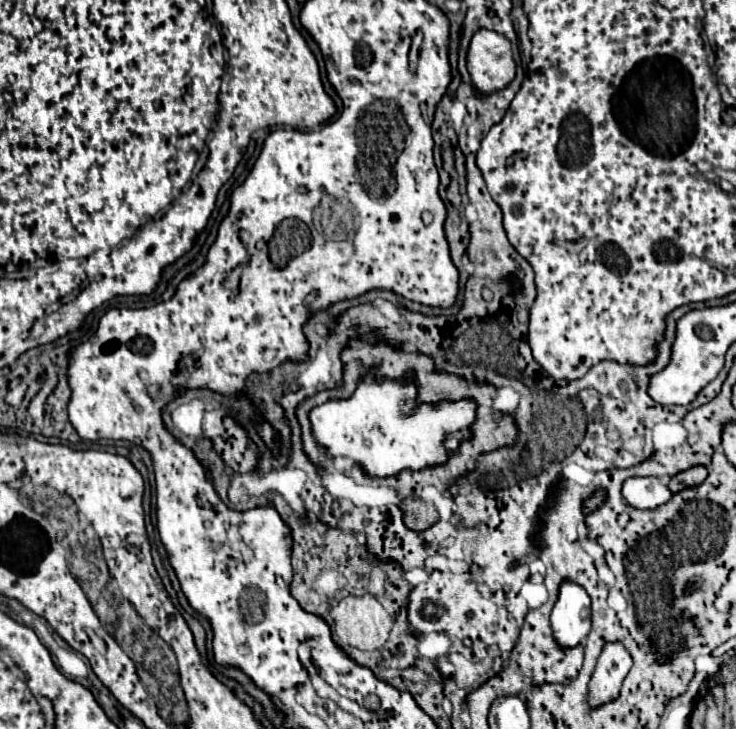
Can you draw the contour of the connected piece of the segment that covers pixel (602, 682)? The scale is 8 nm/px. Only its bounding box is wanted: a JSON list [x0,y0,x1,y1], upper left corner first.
[589,641,633,707]

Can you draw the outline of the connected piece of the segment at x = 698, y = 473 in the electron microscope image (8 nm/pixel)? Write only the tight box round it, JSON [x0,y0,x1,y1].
[669,465,707,493]

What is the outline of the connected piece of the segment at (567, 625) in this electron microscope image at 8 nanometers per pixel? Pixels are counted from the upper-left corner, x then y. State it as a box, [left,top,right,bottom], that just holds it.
[551,581,591,647]

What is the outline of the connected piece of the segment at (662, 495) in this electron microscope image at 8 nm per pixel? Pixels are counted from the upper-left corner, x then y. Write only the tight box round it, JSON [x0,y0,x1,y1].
[623,477,671,509]

